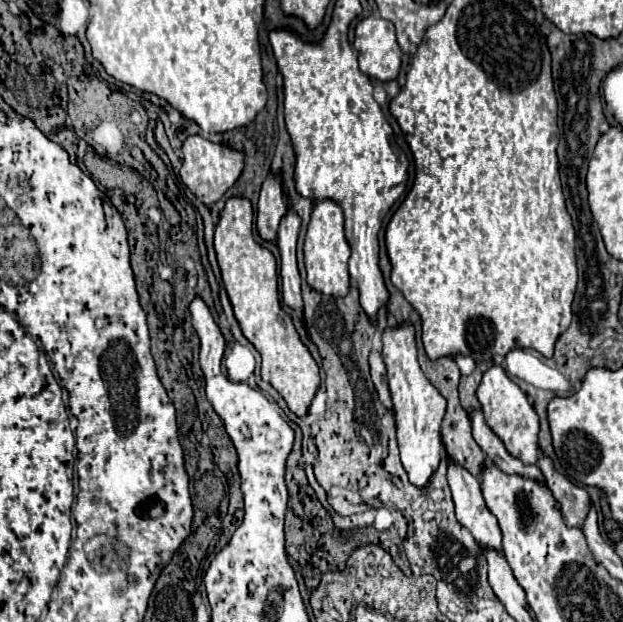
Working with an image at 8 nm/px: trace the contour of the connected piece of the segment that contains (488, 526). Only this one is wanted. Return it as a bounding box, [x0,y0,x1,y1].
[448,462,502,554]

